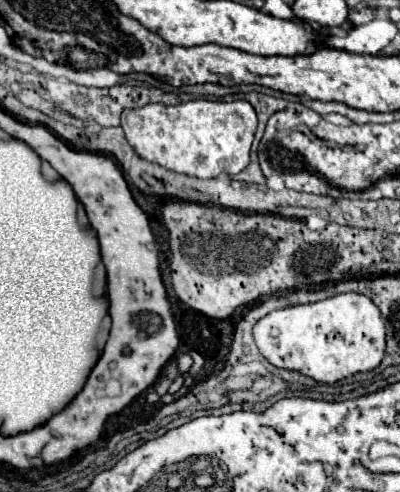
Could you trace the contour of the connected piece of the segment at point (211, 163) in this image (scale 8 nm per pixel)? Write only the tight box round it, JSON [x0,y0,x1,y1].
[122,100,256,178]

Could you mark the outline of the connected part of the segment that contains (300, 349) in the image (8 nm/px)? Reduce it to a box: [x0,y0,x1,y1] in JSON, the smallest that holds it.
[254,292,384,384]

